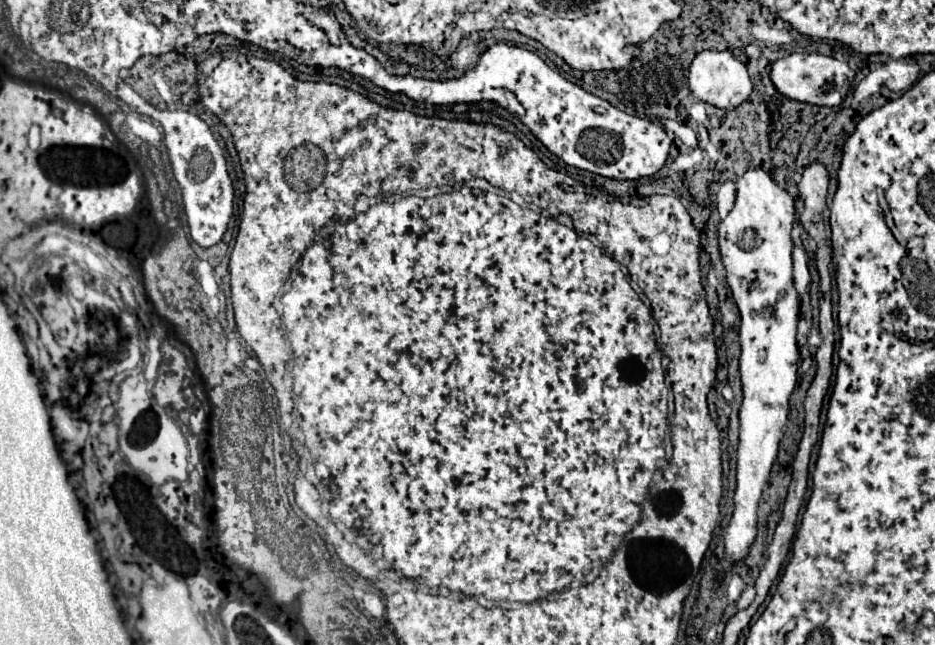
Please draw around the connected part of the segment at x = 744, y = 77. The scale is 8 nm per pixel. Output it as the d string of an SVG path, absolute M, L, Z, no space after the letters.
M701 51L689 67L689 89L705 103L711 103L719 109L735 109L753 91L747 67L733 57L731 51Z

